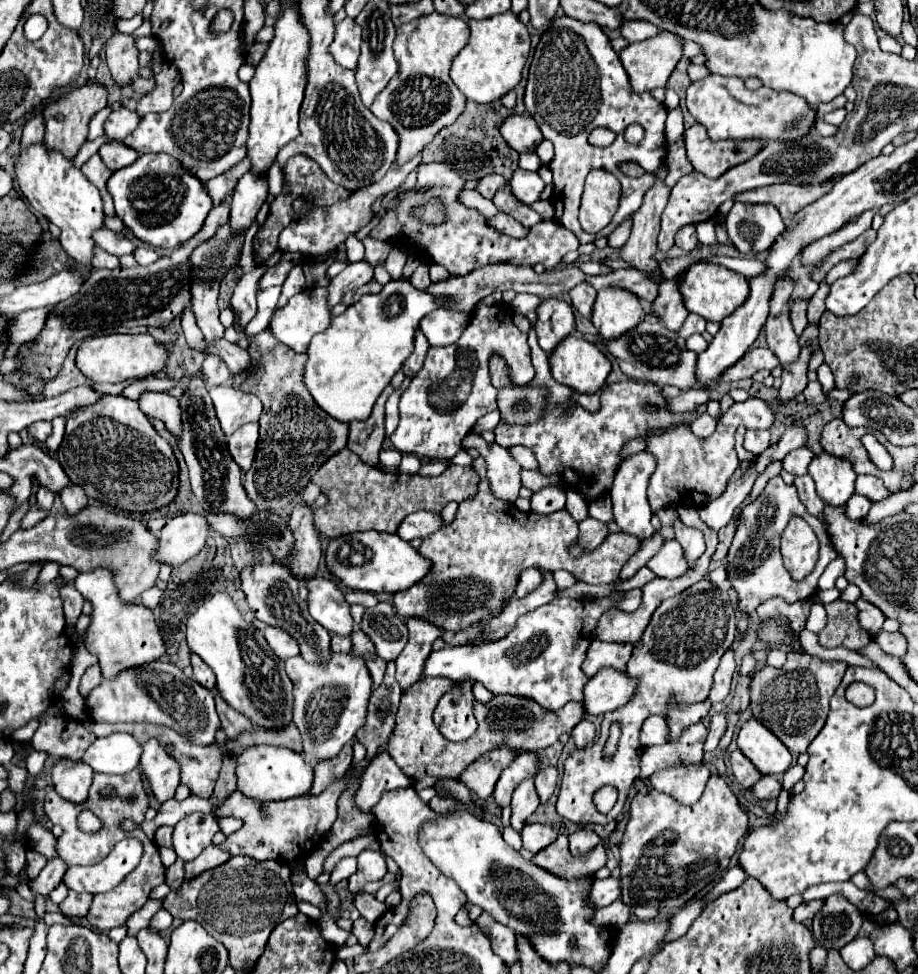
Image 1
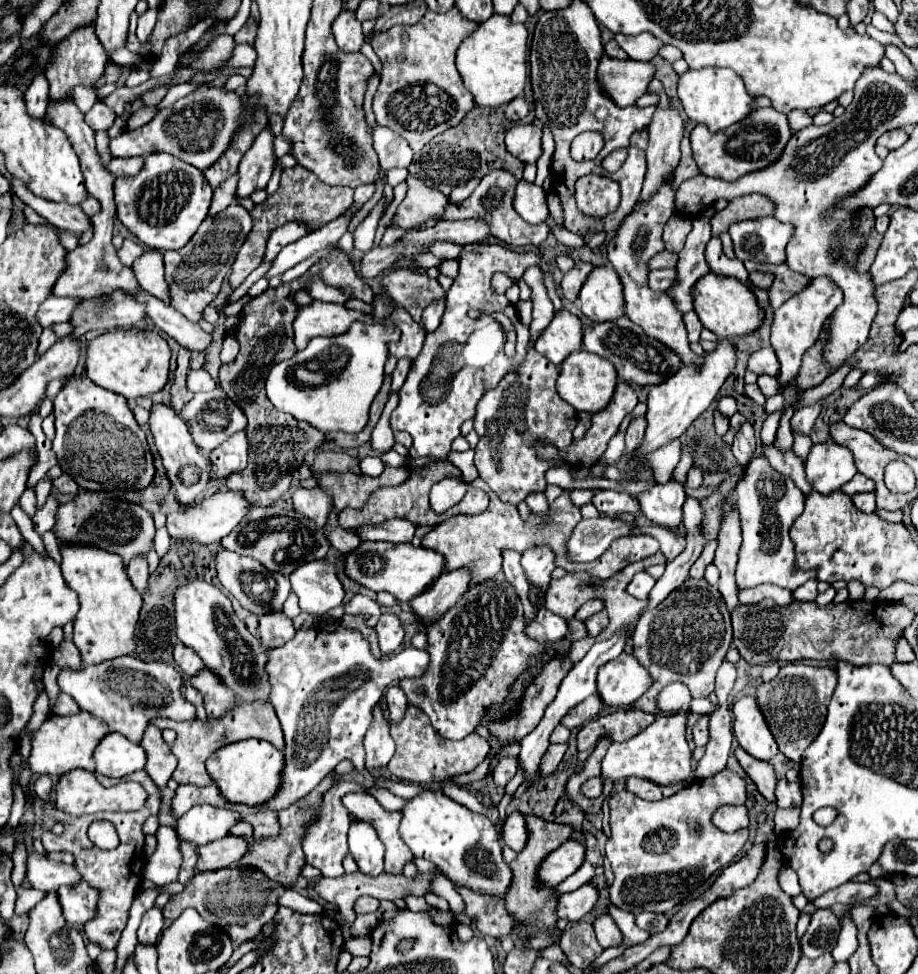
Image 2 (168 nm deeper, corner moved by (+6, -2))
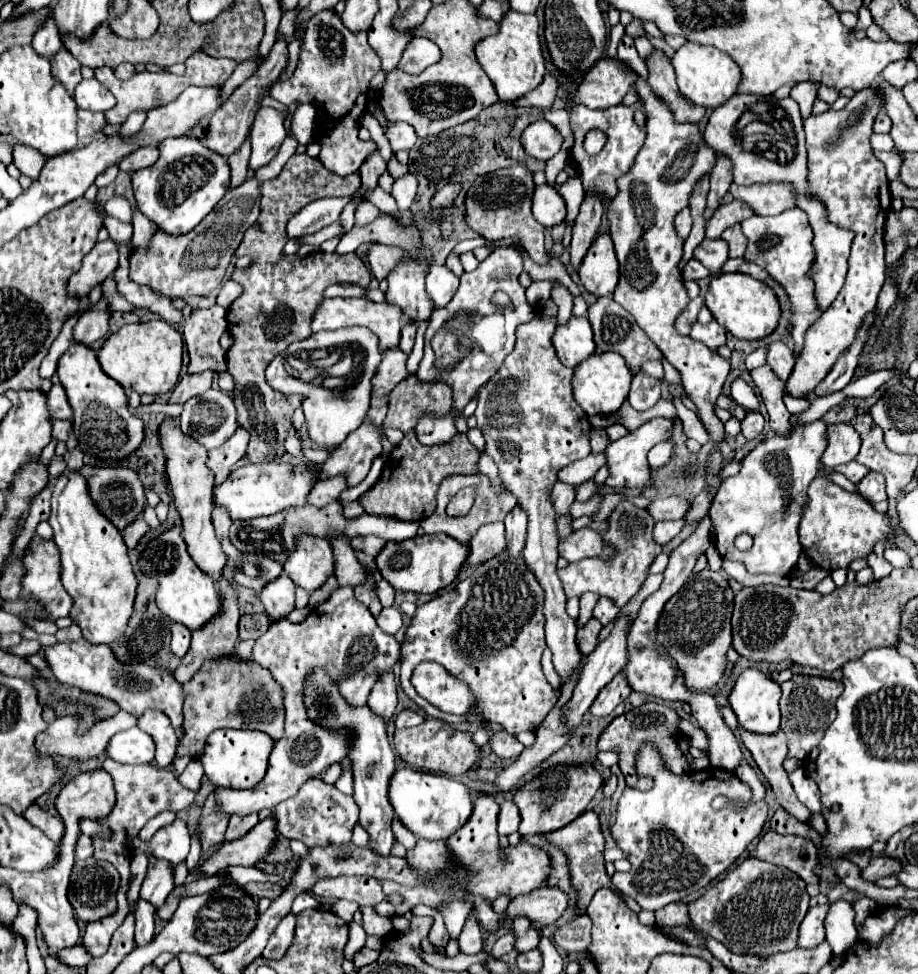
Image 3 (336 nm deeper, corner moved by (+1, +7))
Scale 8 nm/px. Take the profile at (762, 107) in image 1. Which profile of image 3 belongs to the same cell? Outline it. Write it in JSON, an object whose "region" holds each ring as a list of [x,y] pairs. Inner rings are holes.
{"region":[[[686,42],[680,46],[672,56],[672,66],[676,70],[676,82],[680,92],[698,106],[706,108],[718,108],[722,106],[730,96],[736,94],[738,82],[742,78],[742,72],[738,64],[724,52],[712,48],[712,46],[700,46],[698,42]]]}

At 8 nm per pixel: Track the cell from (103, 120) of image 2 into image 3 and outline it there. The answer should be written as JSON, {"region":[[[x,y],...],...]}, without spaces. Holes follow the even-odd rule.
{"region":[[[96,78],[80,80],[80,84],[74,90],[74,100],[80,108],[92,110],[92,112],[106,112],[116,104],[116,98],[110,90],[106,90]]]}

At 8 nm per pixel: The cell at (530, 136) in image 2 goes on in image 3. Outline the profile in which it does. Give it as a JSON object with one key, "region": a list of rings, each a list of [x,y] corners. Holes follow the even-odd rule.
{"region":[[[538,120],[522,132],[524,150],[544,162],[560,152],[562,140],[562,134],[548,120]]]}

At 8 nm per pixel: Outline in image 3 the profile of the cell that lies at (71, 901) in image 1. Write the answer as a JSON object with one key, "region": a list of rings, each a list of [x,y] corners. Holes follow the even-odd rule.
{"region":[[[96,858],[76,860],[70,876],[70,890],[68,890],[68,900],[76,912],[76,918],[82,922],[94,922],[94,920],[112,916],[118,906],[116,904],[118,886],[120,886],[120,874],[110,862],[96,860]]]}

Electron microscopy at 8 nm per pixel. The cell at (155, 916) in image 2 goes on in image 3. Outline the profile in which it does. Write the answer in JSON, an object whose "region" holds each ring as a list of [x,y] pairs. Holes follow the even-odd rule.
{"region":[[[152,856],[148,864],[148,874],[142,882],[140,896],[158,908],[168,898],[172,888],[174,888],[174,868],[168,866],[168,862]]]}

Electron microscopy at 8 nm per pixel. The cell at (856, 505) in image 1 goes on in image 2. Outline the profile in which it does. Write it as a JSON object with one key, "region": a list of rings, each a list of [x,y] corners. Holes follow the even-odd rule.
{"region":[[[859,493],[851,497],[853,505],[863,511],[863,513],[873,513],[875,511],[875,495],[873,493]]]}

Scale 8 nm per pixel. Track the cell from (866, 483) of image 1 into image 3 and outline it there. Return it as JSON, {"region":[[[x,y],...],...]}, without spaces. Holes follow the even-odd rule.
{"region":[[[850,462],[848,466],[836,466],[836,470],[834,470],[834,472],[844,474],[850,482],[858,484],[858,482],[868,474],[868,468],[866,468],[866,466],[862,466],[862,464],[858,464],[858,462]]]}

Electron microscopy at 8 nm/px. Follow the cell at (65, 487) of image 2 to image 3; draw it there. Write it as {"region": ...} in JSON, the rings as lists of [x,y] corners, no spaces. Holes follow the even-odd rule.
{"region":[[[80,448],[68,450],[68,452],[64,454],[64,460],[66,460],[66,464],[68,464],[68,468],[70,468],[70,470],[80,470],[80,468],[84,466],[82,458],[84,458],[84,454],[82,454],[82,450],[80,450]]]}

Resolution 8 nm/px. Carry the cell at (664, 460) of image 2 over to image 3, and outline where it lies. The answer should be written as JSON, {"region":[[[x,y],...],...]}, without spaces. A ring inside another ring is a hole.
{"region":[[[662,442],[662,444],[656,444],[648,452],[648,462],[650,462],[650,466],[662,466],[662,464],[670,462],[670,456],[672,456],[672,444]]]}

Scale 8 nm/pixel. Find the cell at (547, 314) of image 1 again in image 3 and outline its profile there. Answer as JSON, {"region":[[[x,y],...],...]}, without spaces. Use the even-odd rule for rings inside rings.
{"region":[[[572,316],[568,324],[558,326],[552,344],[556,348],[560,362],[568,368],[576,368],[580,362],[584,362],[590,354],[596,352],[588,318]]]}

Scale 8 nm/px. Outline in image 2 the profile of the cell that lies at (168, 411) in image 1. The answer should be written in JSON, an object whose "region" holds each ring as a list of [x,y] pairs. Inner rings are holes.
{"region":[[[157,403],[151,407],[151,415],[149,415],[149,427],[151,427],[151,433],[155,437],[155,445],[157,445],[157,451],[163,459],[163,465],[167,469],[167,477],[171,479],[173,483],[173,489],[177,491],[177,499],[181,503],[193,503],[195,497],[205,489],[207,481],[209,481],[209,461],[197,451],[197,447],[193,445],[193,439],[189,435],[189,429],[187,425],[177,417],[177,413],[165,405],[165,403]],[[185,463],[195,463],[199,467],[199,483],[197,485],[191,485],[191,487],[185,487],[179,479],[179,471]]]}

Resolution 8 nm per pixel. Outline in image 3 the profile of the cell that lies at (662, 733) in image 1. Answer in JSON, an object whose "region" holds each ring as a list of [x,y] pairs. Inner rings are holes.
{"region":[[[648,702],[648,704],[642,704],[638,706],[636,710],[630,710],[622,716],[618,716],[600,736],[598,740],[598,748],[600,750],[616,750],[620,754],[620,760],[618,760],[618,766],[626,778],[626,786],[632,786],[636,790],[650,790],[652,788],[652,780],[650,778],[636,778],[636,770],[634,770],[634,760],[636,760],[636,748],[640,744],[645,744],[646,740],[654,743],[655,746],[660,748],[666,764],[672,768],[674,774],[684,774],[688,772],[688,760],[684,758],[684,754],[680,752],[680,748],[677,743],[676,734],[678,734],[678,724],[680,724],[680,716],[668,708],[668,706],[662,706],[662,704],[654,704],[654,702]]]}

